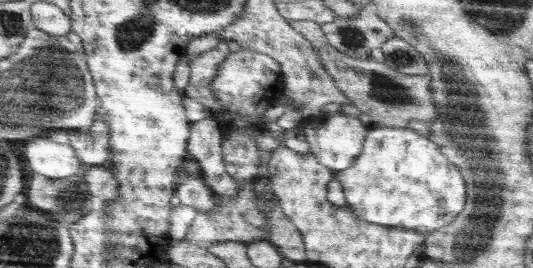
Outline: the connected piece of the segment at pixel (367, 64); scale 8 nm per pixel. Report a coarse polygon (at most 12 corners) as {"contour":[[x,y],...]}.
{"contour":[[289,21],[360,111],[360,123],[434,122],[429,75],[336,50],[321,24]]}

